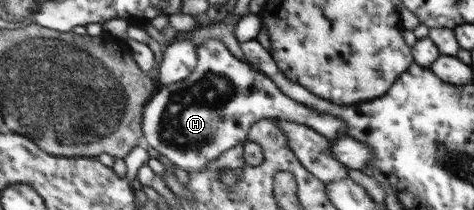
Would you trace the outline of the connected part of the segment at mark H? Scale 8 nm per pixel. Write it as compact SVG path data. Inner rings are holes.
M207 38L196 47L198 62L195 71L178 83L162 85L143 108L145 144L168 158L171 164L176 164L187 173L202 171L211 160L230 150L234 144L243 143L251 126L260 119L279 118L306 124L326 138L341 138L347 134L346 125L341 118L318 112L288 98L268 77L252 69L247 62L240 61L223 41Z

